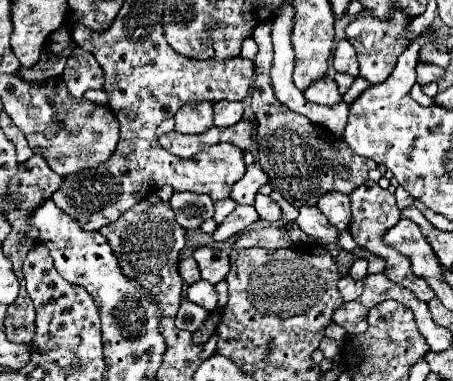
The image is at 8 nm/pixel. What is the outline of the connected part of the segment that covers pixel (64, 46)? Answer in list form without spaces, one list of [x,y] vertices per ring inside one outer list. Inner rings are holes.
[[[60,27],[44,43],[44,49],[36,67],[32,67],[30,71],[20,69],[18,73],[26,81],[44,81],[48,77],[60,77],[60,73],[64,71],[64,61],[68,59],[68,53],[72,53],[72,49],[74,49],[74,41],[70,33],[64,27]]]

